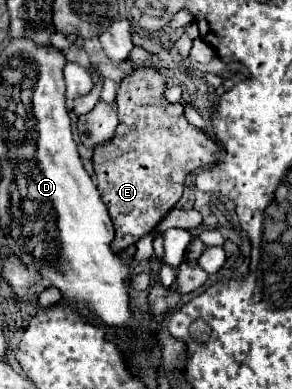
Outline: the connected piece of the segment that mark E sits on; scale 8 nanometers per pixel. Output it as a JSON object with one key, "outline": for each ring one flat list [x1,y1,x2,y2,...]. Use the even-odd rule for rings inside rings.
{"outline":[[136,68,118,88,116,110,120,122,112,142,94,148,94,174,102,202,116,228,112,252,118,254,160,224,180,200,184,180,192,170,208,168,220,158,220,146,192,126,184,116,184,106,170,104,164,98,164,90,164,76,152,68]]}

